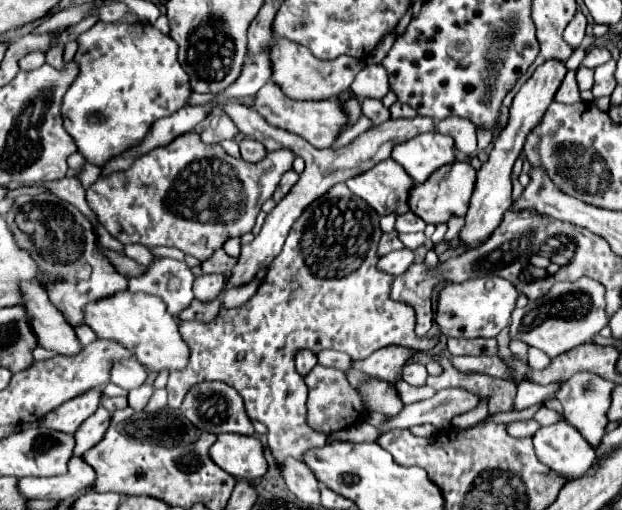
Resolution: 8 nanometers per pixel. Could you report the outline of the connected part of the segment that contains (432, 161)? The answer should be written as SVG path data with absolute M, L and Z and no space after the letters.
M439 132L419 134L407 142L393 146L391 158L413 176L413 180L425 182L437 168L455 160L455 146L451 136Z

